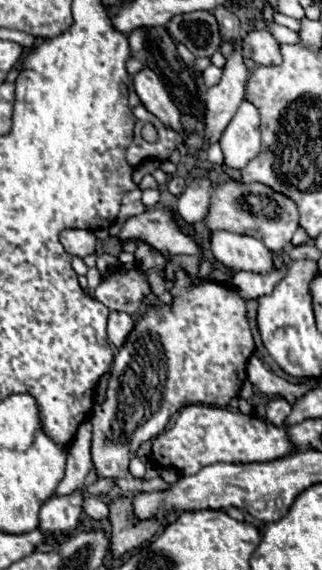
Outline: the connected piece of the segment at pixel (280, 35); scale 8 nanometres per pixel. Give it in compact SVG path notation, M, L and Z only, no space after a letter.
M262 17L262 23L266 25L266 29L274 35L274 39L276 39L278 43L294 43L294 41L298 41L296 31L290 31L288 27L282 27L282 25L278 25L278 23L270 23L270 21L266 21L264 17Z

